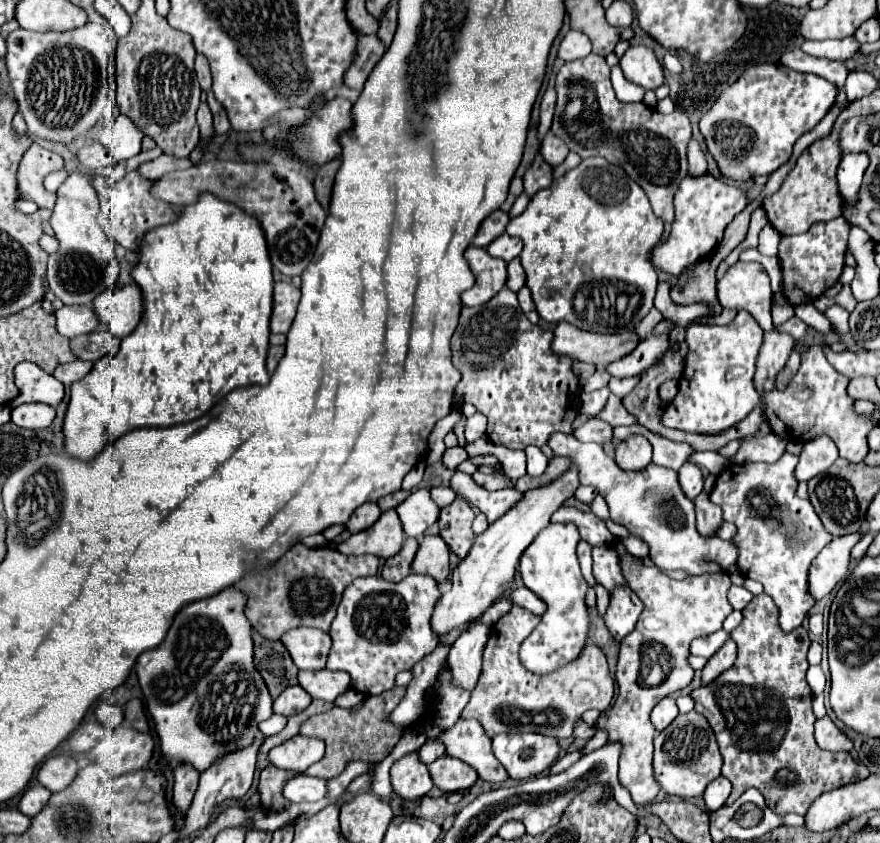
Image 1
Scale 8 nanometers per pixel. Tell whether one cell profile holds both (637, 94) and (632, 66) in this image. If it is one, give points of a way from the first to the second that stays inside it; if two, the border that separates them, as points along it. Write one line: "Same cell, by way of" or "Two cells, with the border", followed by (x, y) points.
Two cells, with the border (619, 64), (627, 81), (646, 90)

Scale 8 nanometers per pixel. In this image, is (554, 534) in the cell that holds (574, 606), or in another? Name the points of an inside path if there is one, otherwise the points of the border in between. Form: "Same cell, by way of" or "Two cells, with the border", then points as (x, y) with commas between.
Same cell, by way of (577, 605), (564, 577)

